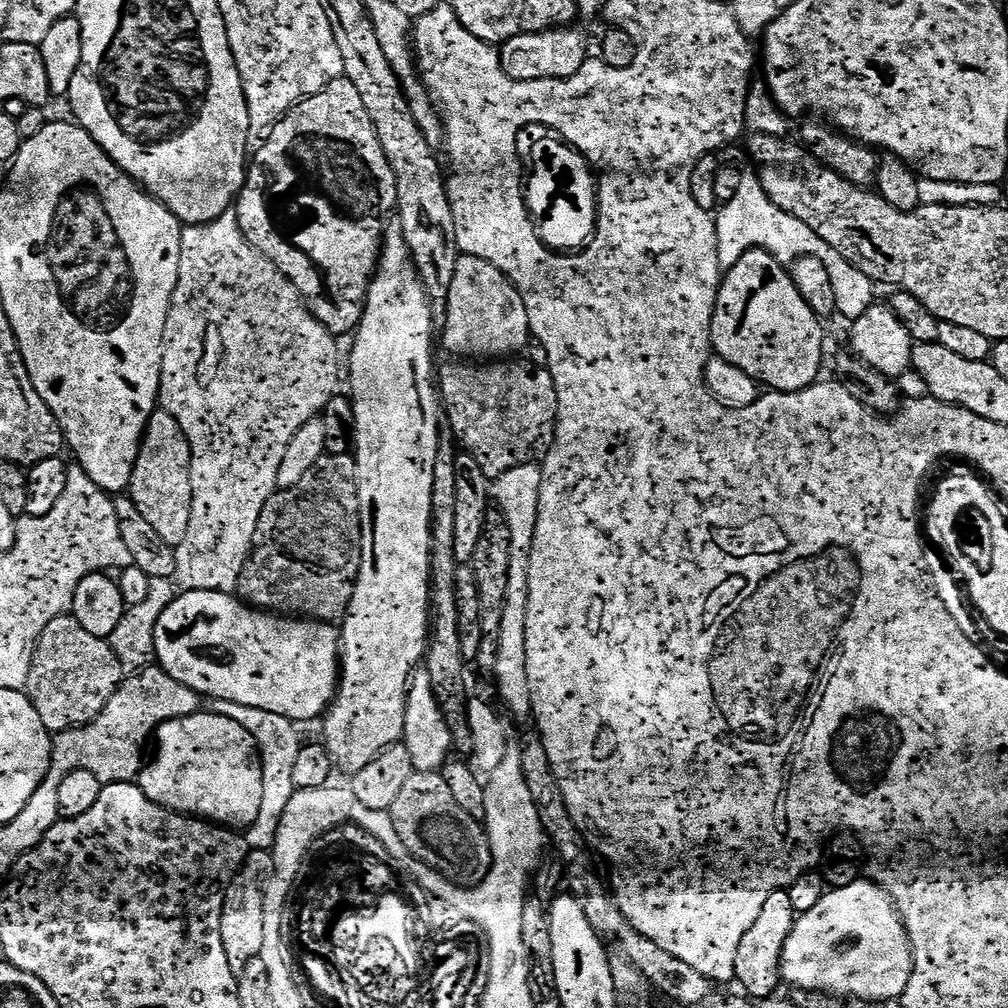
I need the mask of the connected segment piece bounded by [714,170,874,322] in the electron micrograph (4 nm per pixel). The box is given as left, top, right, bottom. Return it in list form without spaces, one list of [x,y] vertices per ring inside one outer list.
[[[749,170],[746,178],[742,178],[738,194],[734,194],[730,202],[722,205],[715,213],[714,219],[718,230],[718,262],[721,269],[732,268],[734,262],[742,258],[742,254],[755,248],[769,252],[779,264],[785,266],[791,266],[800,258],[813,256],[821,259],[829,271],[837,290],[838,312],[840,316],[845,316],[845,321],[851,322],[858,319],[862,314],[866,314],[868,308],[872,307],[874,281],[866,278],[862,270],[850,266],[850,262],[846,262],[846,258],[842,258],[842,254],[834,250],[834,246],[826,246],[826,242],[822,242],[822,238],[818,238],[818,234],[814,234],[814,230],[806,226],[806,222],[798,222],[798,218],[794,218],[786,210],[774,206],[774,202],[762,188],[760,177],[755,171]]]

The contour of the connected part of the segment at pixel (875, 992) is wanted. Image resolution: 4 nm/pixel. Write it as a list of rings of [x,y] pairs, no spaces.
[[[868,878],[856,880],[850,886],[842,886],[841,888],[825,891],[824,896],[812,910],[797,915],[796,923],[792,925],[790,930],[790,938],[786,938],[786,946],[782,950],[780,975],[783,983],[785,985],[792,984],[791,987],[793,989],[801,988],[802,990],[831,992],[832,995],[841,998],[855,998],[858,1000],[871,1000],[873,1002],[901,999],[912,977],[912,944],[908,940],[908,931],[904,929],[904,918],[899,910],[896,909],[896,904],[892,901],[888,891]]]

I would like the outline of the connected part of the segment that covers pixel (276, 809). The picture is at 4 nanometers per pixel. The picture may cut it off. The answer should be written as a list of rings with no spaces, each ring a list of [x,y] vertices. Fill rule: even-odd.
[[[212,700],[210,710],[219,716],[230,718],[242,726],[254,738],[257,750],[260,751],[262,766],[262,807],[258,810],[258,818],[246,830],[249,849],[267,852],[275,845],[278,826],[281,825],[282,814],[297,792],[294,786],[294,762],[298,759],[302,747],[297,721],[282,718],[282,714],[270,714],[270,710],[257,710],[254,706],[242,706],[238,702]]]

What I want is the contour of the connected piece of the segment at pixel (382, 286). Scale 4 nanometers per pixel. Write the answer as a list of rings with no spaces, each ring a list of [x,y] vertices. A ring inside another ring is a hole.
[[[392,230],[385,235],[384,247],[380,249],[380,263],[376,265],[376,274],[372,278],[372,285],[368,291],[368,303],[364,305],[364,313],[360,319],[360,326],[354,333],[354,339],[352,344],[352,357],[347,357],[346,368],[352,371],[352,392],[350,391],[350,399],[354,406],[354,418],[356,419],[356,435],[354,437],[354,455],[356,457],[356,482],[360,486],[360,529],[364,532],[364,541],[362,542],[362,566],[360,567],[360,573],[356,579],[356,589],[352,595],[352,601],[348,607],[348,615],[344,617],[342,621],[342,631],[340,634],[340,683],[336,690],[336,698],[332,702],[332,707],[328,709],[326,715],[323,717],[322,723],[324,723],[324,737],[322,737],[322,743],[327,748],[328,753],[332,755],[333,765],[337,769],[340,768],[345,774],[351,774],[362,770],[362,766],[366,766],[370,762],[374,762],[374,758],[378,758],[378,754],[382,754],[388,748],[394,744],[399,744],[404,739],[404,727],[406,726],[406,702],[408,701],[408,685],[412,683],[412,677],[414,673],[421,667],[422,661],[425,659],[430,637],[430,581],[432,578],[431,566],[432,566],[432,508],[431,508],[431,491],[434,490],[434,468],[435,458],[438,456],[439,450],[439,438],[440,429],[442,427],[442,404],[438,399],[438,384],[434,379],[434,368],[432,372],[432,323],[434,323],[434,317],[432,315],[432,301],[429,300],[426,290],[424,289],[424,283],[420,280],[420,274],[416,269],[416,263],[412,260],[412,249],[408,248],[407,242],[404,239],[404,233],[400,230]]]

